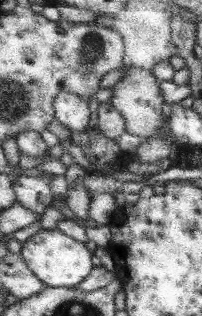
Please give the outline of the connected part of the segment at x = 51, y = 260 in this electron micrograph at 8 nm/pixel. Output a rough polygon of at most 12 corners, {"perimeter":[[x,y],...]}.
{"perimeter":[[57,227],[20,252],[45,285],[79,287],[95,268],[84,242]]}

